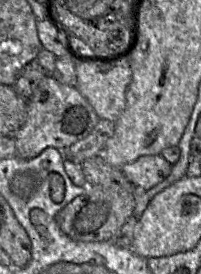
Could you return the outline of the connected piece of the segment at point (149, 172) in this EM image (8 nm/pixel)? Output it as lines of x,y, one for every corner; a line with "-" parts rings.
145,155
125,164
121,171
139,191
146,191
167,178
172,164
161,155

